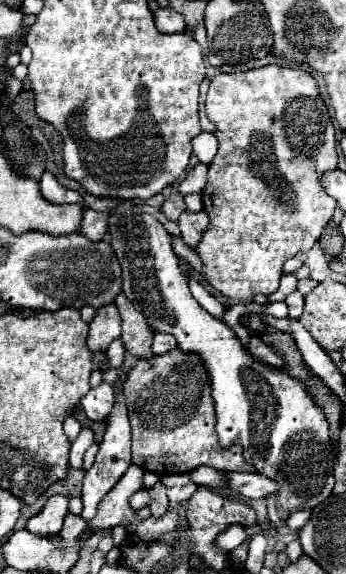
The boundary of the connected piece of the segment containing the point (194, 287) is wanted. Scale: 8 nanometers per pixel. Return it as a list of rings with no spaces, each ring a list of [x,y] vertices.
[[[191,278],[191,294],[193,294],[193,298],[209,312],[209,314],[213,314],[217,320],[223,320],[223,316],[225,316],[225,306],[213,296],[213,294],[209,294],[195,278]]]

